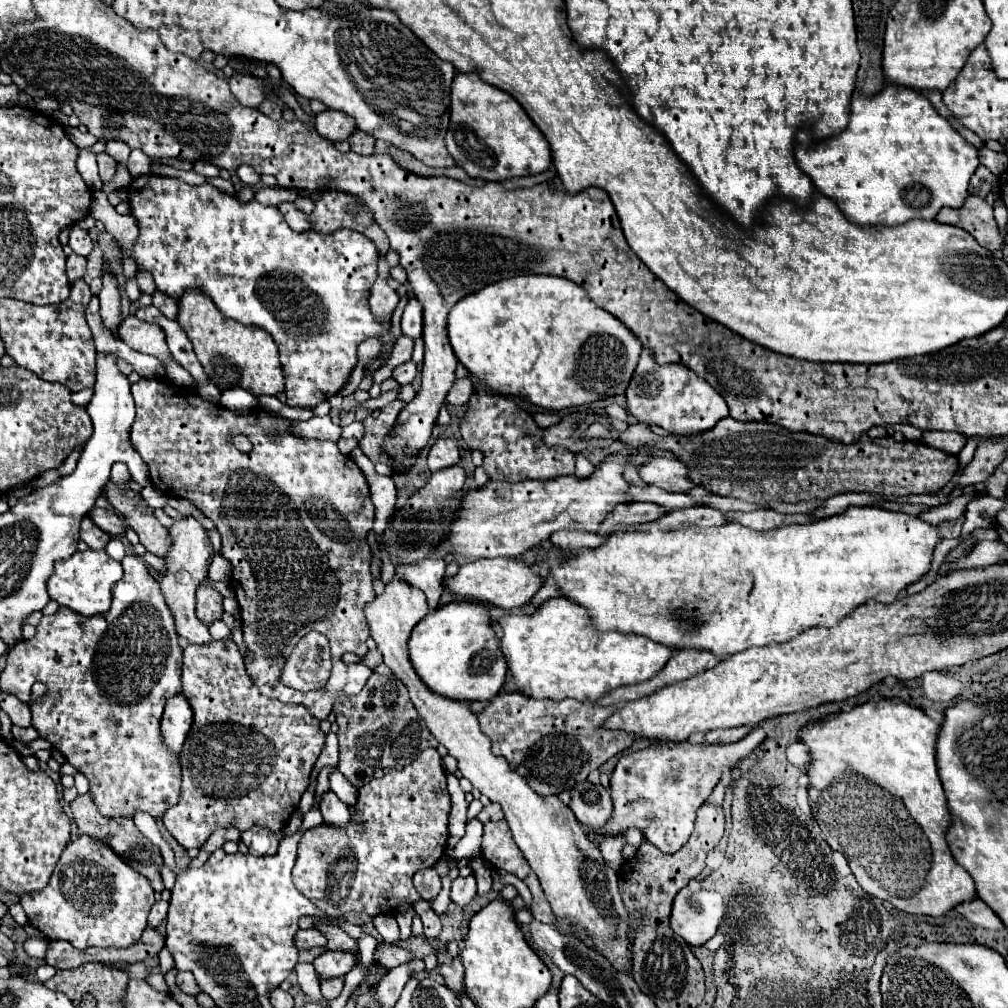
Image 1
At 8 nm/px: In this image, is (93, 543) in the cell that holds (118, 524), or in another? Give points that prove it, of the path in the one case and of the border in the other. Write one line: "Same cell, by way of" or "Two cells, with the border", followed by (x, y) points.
Two cells, with the border (88, 516), (91, 519), (91, 522), (93, 522), (93, 524), (96, 527), (99, 527), (100, 529), (102, 529), (102, 531), (105, 531), (112, 537)

